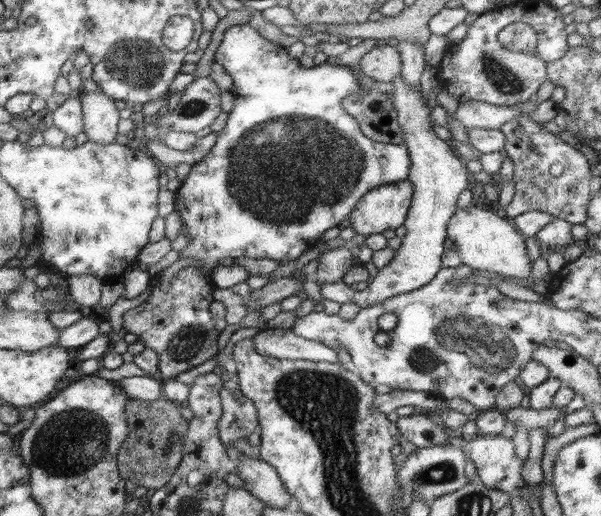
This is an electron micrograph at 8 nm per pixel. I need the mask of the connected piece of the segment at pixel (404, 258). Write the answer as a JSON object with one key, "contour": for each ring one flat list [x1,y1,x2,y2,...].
{"contour":[[400,75,391,81,391,83,394,85,393,99,396,110,398,111,398,123,402,127,402,133,404,135,403,145,409,150,411,162,408,179,413,185,413,198,409,213,407,213,406,221,404,222,404,226,407,228,407,234,401,240,401,248,397,250,392,261,378,271,373,282,369,283,367,288,361,291,353,290,350,285,342,281,319,284,323,299,337,301,341,305,343,303,355,303,355,305,359,305,360,309,373,307,373,305,383,303,383,300,389,299,390,297,418,290,420,287,427,285,437,275,437,272,442,268,441,257,443,257,443,253,446,251,445,240,447,239,449,219,453,217,458,209,457,200,459,194,465,191,469,185,469,171,466,163,457,154,450,141,441,140,431,129,432,120,430,113,433,108,433,103,423,104,420,94,421,86,414,87,414,85,406,83]]}

